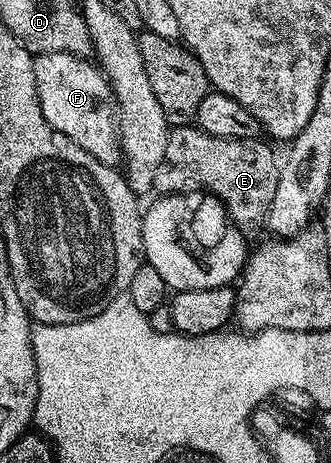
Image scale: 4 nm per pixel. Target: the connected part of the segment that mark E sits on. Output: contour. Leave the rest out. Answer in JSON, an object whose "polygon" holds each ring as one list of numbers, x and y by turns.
{"polygon":[[197,125,173,127,168,136,168,148,164,148,164,160,160,160,160,168,156,168,154,190,159,195,180,194,188,190,203,190,215,194,224,204,226,214,234,227,244,236,251,236,263,229,268,208,272,208,272,196,276,196,276,180,279,163,274,162,274,150,269,141,262,142,258,138,221,138,208,136,208,132,198,129]]}

